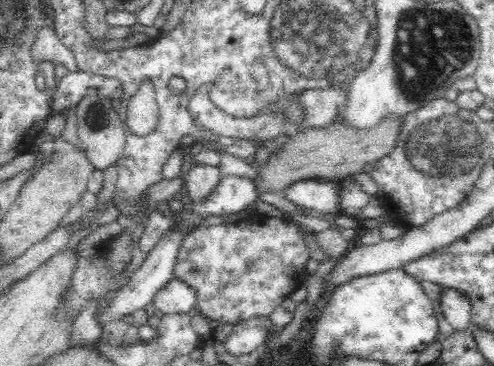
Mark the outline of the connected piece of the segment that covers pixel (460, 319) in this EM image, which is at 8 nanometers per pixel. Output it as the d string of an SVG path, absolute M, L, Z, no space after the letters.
M443 286L438 303L443 317L455 330L463 330L470 325L470 301L463 292Z

